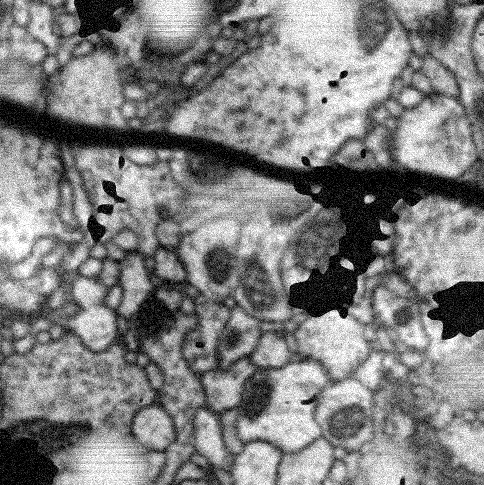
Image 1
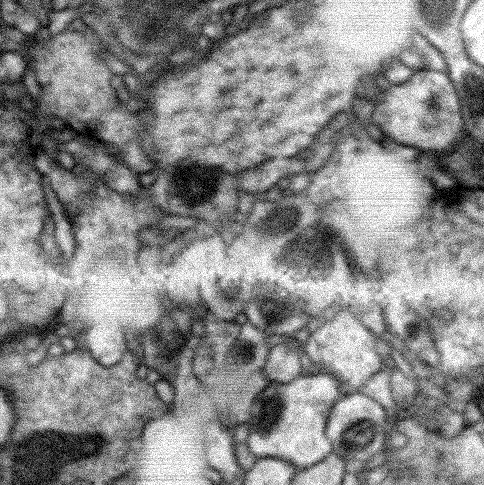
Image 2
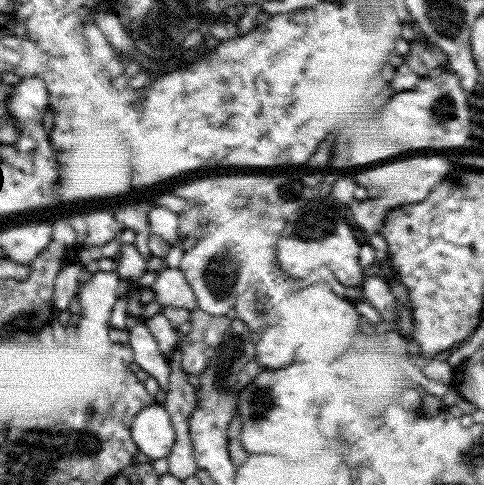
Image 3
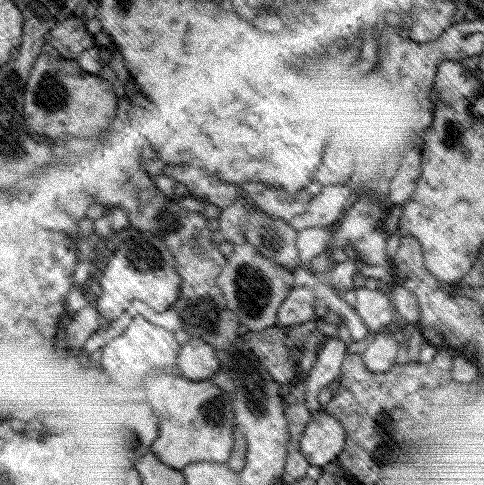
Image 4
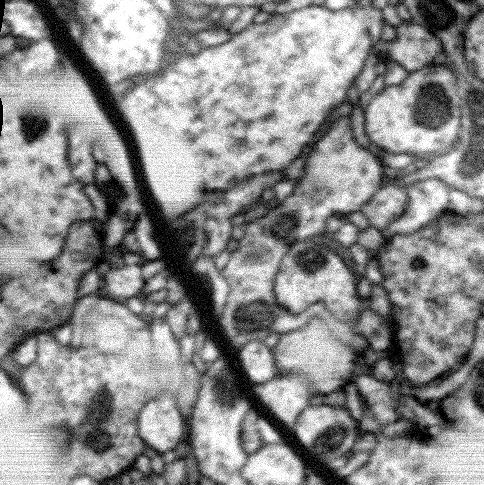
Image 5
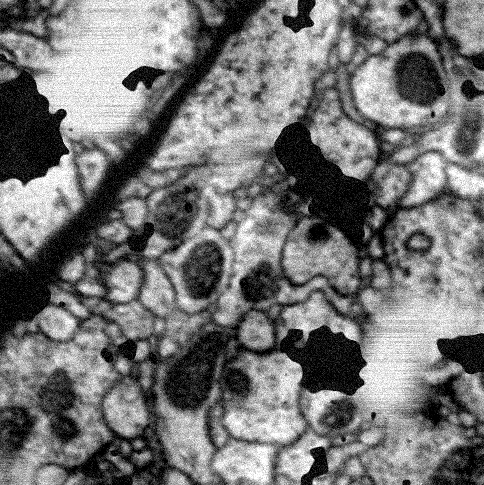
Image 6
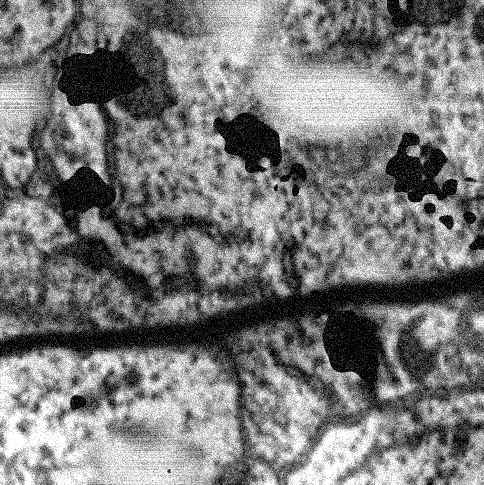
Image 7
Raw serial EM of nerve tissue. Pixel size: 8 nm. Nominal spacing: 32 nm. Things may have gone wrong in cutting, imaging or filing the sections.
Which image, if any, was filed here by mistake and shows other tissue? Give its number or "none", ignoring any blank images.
7

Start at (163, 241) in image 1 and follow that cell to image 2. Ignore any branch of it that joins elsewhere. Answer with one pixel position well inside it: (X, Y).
(149, 260)

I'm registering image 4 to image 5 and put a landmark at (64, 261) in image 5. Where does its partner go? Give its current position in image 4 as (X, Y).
(426, 280)

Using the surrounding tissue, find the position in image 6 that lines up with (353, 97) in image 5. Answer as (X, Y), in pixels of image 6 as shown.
(337, 69)

